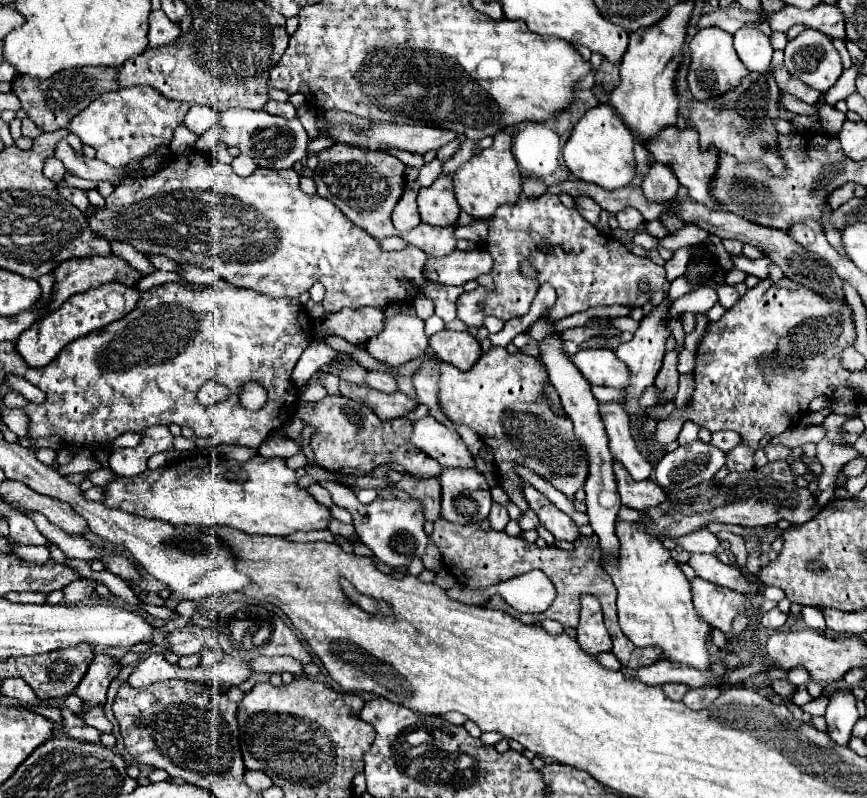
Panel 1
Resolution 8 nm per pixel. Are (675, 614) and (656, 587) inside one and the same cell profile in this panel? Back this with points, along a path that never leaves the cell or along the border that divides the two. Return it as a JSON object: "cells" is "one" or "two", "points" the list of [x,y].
{"cells":"one","points":[[661,598]]}

